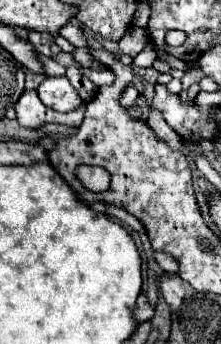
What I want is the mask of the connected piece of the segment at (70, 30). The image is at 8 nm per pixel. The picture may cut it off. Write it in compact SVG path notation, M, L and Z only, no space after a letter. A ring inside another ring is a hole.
M65 24L61 30L59 30L59 34L69 42L69 44L73 44L73 46L87 46L87 40L85 40L85 34L83 34L83 30L81 28L77 28L77 26L71 26L71 24Z

